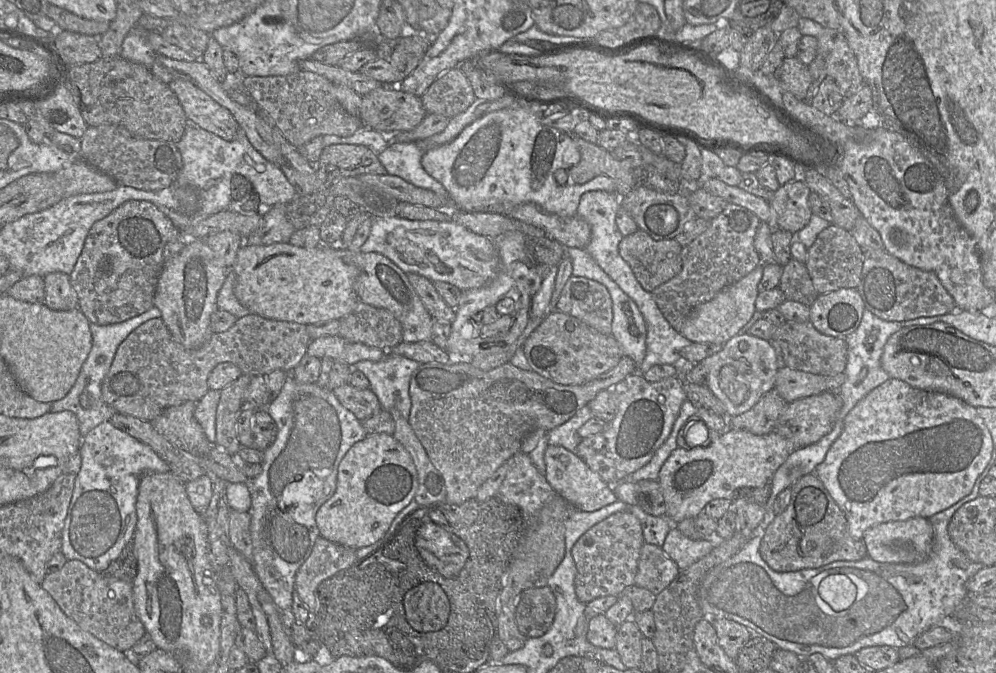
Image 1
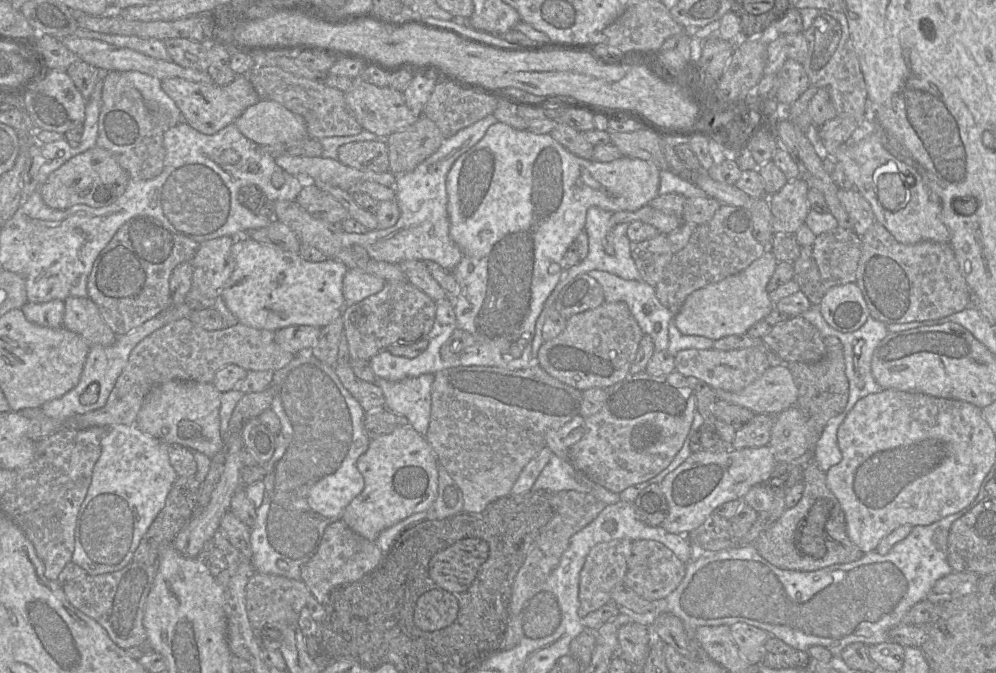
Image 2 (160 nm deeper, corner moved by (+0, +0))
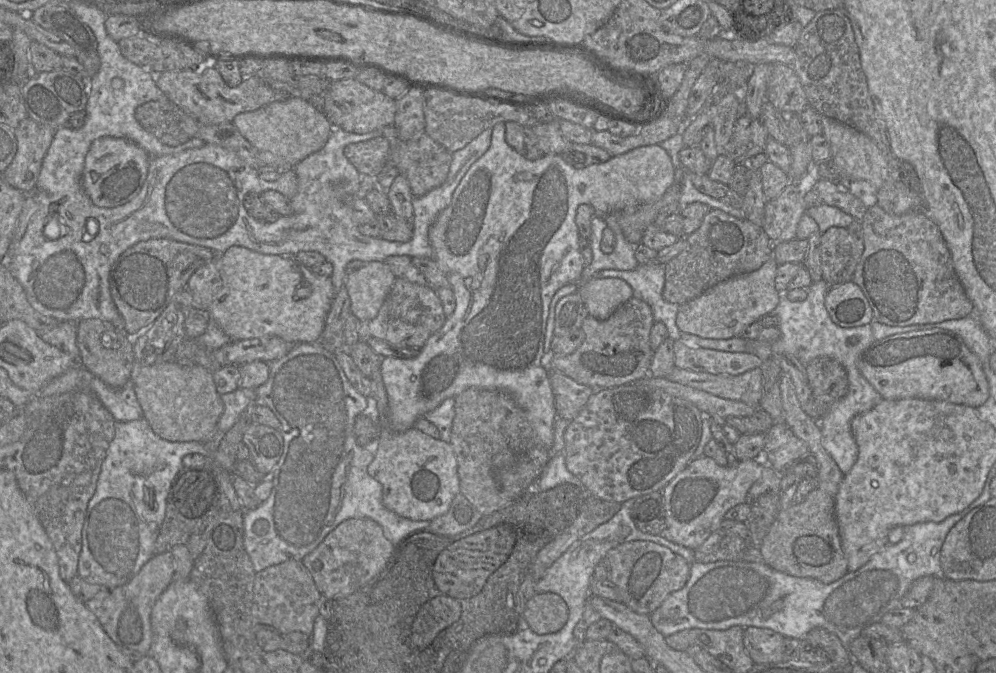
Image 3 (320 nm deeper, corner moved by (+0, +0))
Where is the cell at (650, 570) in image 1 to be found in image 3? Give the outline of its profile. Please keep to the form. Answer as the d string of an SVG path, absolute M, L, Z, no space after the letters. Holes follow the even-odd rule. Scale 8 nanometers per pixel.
M634 540L624 542L611 549L604 561L606 561L608 579L617 586L620 593L620 601L640 614L652 614L671 593L683 588L690 576L691 564L684 557L653 541Z

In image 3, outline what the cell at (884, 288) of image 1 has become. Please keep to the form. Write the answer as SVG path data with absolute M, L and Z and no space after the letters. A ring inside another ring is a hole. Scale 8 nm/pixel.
M875 204L861 221L864 251L852 281L864 293L873 312L873 322L888 326L909 326L961 319L974 314L953 267L951 254L937 225L919 211L891 215Z

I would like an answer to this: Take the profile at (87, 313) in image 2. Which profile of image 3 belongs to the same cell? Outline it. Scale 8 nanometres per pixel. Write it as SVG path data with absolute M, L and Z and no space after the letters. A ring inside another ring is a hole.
M97 318L76 323L77 346L80 352L79 364L108 386L119 389L130 381L134 363L132 339L125 332L117 330L110 322Z

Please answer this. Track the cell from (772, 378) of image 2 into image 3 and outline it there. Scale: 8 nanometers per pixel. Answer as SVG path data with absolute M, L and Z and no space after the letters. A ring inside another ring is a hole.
M675 366L666 378L721 398L742 401L751 406L759 406L763 395L763 374L760 367L740 375L731 375L697 372Z

